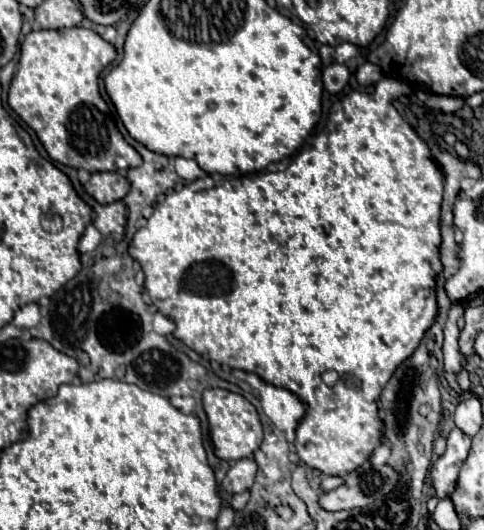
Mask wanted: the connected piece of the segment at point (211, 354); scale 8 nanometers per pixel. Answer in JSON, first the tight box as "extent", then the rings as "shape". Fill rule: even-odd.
{"extent":[129,77,445,475],"shape":[[[384,77],[375,86],[373,93],[351,91],[347,97],[337,101],[329,113],[327,121],[327,135],[329,137],[315,137],[315,143],[307,143],[287,159],[269,163],[259,173],[245,173],[245,175],[217,175],[217,179],[206,175],[185,183],[181,191],[173,191],[165,197],[165,201],[155,205],[153,215],[147,219],[147,225],[139,229],[129,245],[129,255],[139,261],[141,269],[145,271],[145,293],[151,297],[151,303],[157,311],[171,317],[177,325],[175,337],[181,339],[187,347],[195,349],[203,359],[217,361],[221,365],[229,365],[231,369],[243,369],[257,373],[263,381],[293,391],[301,401],[309,405],[305,417],[301,419],[297,433],[295,433],[295,449],[303,463],[311,469],[317,469],[325,475],[349,475],[357,467],[361,467],[371,453],[381,445],[381,419],[377,415],[377,401],[381,389],[391,379],[395,369],[413,355],[415,347],[423,339],[425,331],[433,325],[437,317],[437,275],[443,271],[439,259],[439,245],[441,245],[441,195],[445,175],[439,165],[431,159],[431,151],[427,143],[415,133],[415,129],[397,113],[393,107],[393,98],[404,94],[411,94],[409,83],[392,77]],[[323,371],[337,371],[341,377],[337,385],[325,387],[323,379],[319,377]]]}

